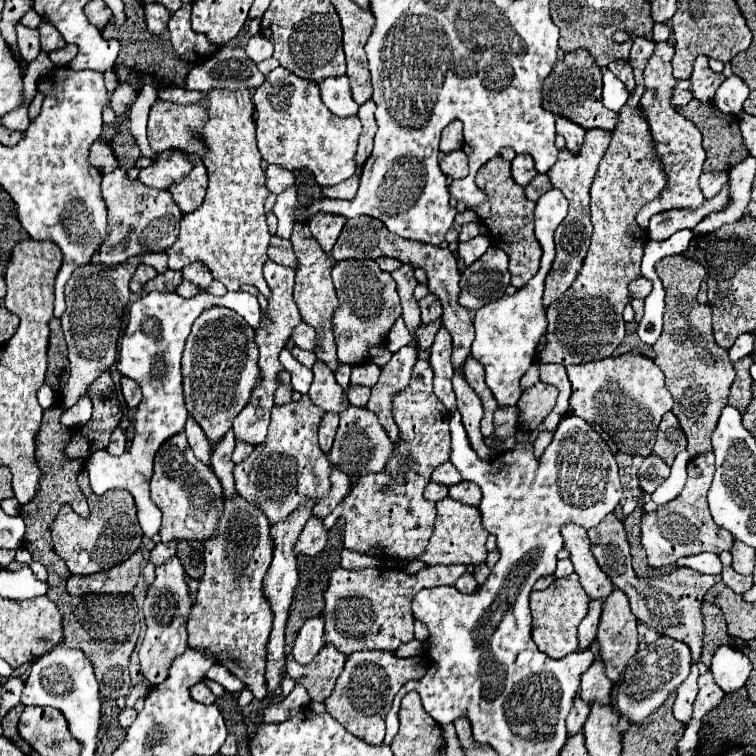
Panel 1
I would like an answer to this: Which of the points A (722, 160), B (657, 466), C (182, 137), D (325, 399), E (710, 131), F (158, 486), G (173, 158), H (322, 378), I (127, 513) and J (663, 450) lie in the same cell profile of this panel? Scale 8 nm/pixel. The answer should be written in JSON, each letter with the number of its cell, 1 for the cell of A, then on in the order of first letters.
{"A":1,"B":2,"C":3,"D":4,"E":1,"F":5,"G":6,"H":4,"I":7,"J":8}

